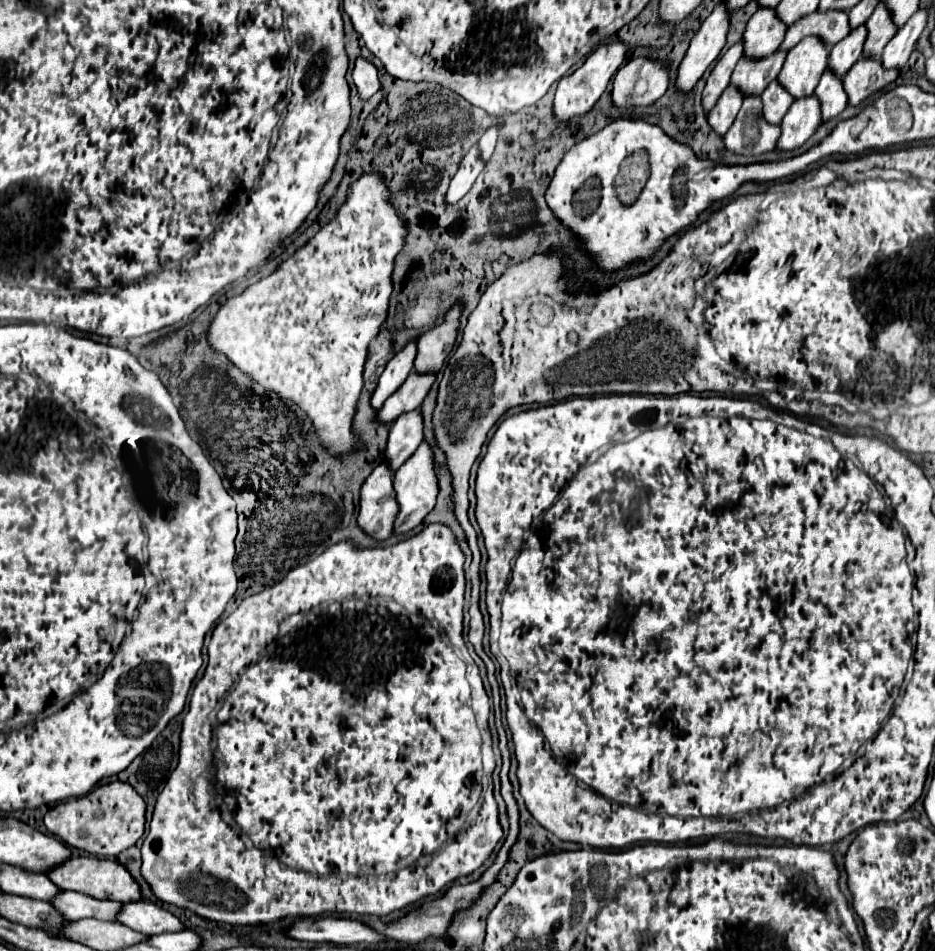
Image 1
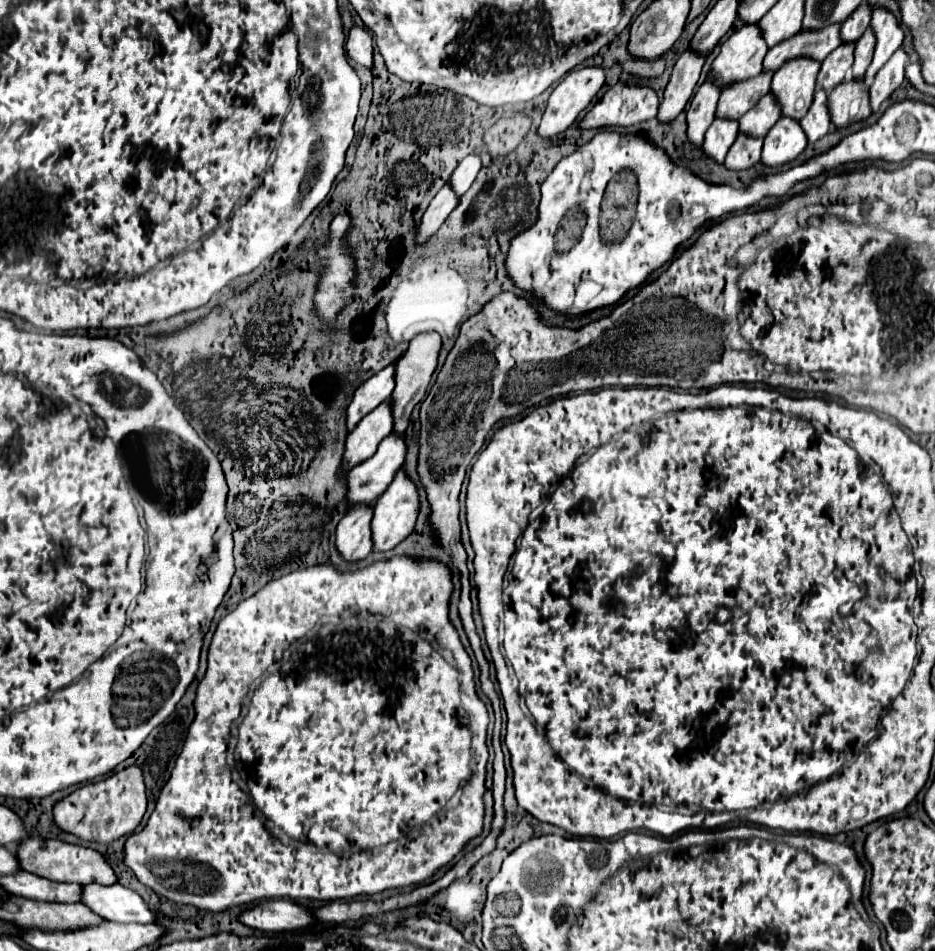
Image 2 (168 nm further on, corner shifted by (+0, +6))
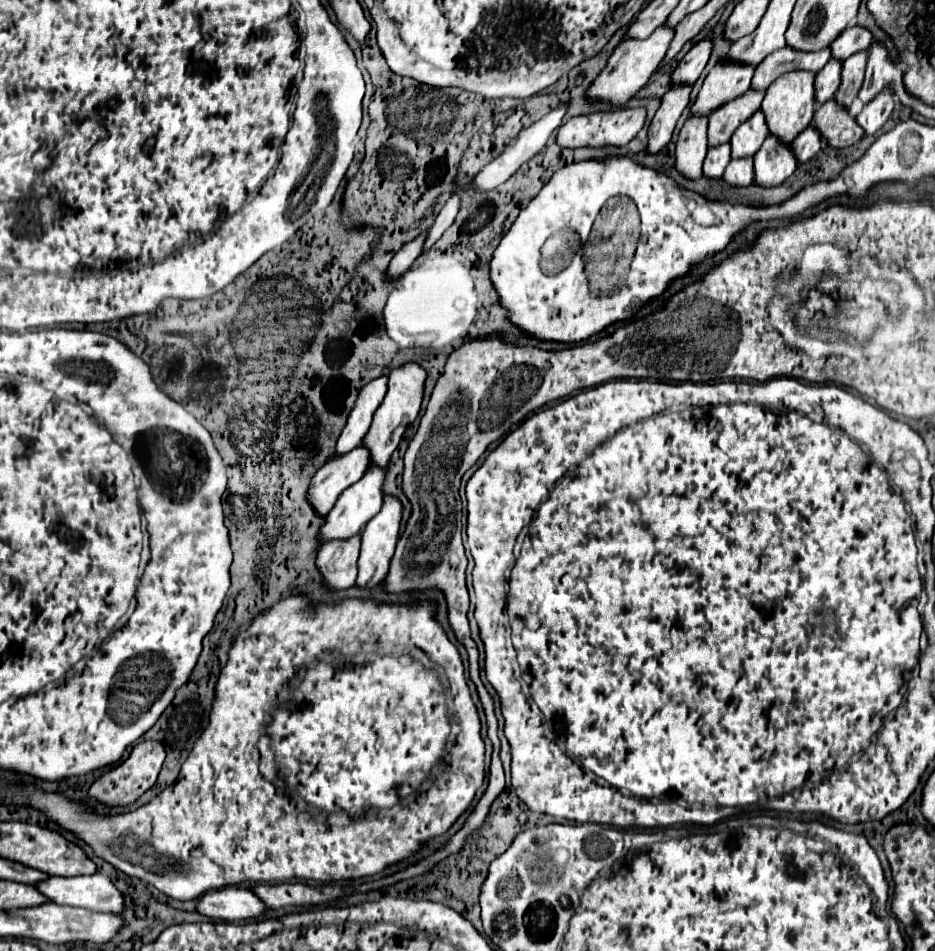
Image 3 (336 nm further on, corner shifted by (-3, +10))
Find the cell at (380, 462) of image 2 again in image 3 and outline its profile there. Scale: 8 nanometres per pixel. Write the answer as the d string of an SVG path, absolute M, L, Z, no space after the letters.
M369 468L357 484L349 486L339 496L335 508L327 514L325 524L321 526L319 544L325 544L329 540L347 540L347 538L353 538L353 536L363 532L365 524L381 510L381 504L383 504L383 478L385 478L383 468Z

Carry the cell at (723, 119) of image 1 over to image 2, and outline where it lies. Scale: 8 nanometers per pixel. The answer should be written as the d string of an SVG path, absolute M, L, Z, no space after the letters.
M714 120L704 138L704 152L716 162L724 162L730 144L736 140L738 120Z

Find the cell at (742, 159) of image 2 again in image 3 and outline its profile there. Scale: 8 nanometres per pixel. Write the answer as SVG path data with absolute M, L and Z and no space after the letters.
M739 158L739 160L731 160L725 174L723 174L723 182L735 188L745 188L753 182L753 160L751 158Z

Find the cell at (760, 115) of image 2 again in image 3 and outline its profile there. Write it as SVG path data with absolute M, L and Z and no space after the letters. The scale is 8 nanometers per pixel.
M755 112L755 116L749 118L745 124L741 124L731 136L731 158L755 156L765 136L769 136L765 116L761 112Z

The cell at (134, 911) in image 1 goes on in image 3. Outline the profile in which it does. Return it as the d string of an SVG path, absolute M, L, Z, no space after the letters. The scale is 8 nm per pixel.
M103 874L93 876L73 876L73 878L57 878L49 876L41 884L33 884L39 888L47 900L57 904L81 906L95 912L113 912L119 914L123 904L123 894L113 886L113 882Z

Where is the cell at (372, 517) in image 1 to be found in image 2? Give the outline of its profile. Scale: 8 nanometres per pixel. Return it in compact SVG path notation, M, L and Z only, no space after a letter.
M354 504L336 528L336 544L346 560L362 560L372 550L372 504Z

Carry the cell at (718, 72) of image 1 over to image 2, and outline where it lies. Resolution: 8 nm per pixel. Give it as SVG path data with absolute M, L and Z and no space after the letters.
M704 80L700 84L700 88L696 90L692 102L690 102L690 110L688 110L688 140L692 144L702 144L704 142L704 134L708 130L708 126L712 124L714 116L714 108L720 96L720 88L714 88L714 84L710 84L708 80Z

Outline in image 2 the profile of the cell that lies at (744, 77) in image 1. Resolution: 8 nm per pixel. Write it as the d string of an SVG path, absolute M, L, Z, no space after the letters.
M760 72L750 80L738 80L730 88L722 88L716 116L720 118L742 118L768 90L772 72Z

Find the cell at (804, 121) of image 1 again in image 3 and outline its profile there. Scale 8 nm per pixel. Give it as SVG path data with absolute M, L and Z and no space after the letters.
M769 136L753 156L753 182L761 188L773 188L783 184L795 168L797 164L791 148Z

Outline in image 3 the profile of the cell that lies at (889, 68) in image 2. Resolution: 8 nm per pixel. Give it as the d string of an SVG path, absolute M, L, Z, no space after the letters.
M885 88L881 94L877 94L873 102L869 102L863 108L863 112L855 120L865 130L865 134L871 136L889 120L891 112L893 112L893 92Z

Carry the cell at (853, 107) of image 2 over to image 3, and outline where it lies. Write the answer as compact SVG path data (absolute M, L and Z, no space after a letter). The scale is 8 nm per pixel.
M829 100L817 108L813 124L817 124L817 130L831 148L847 148L863 138L861 126L857 126L855 118L851 118L845 108L837 106L835 100Z

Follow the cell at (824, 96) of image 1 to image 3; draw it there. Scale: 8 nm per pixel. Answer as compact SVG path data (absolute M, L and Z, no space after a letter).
M813 126L805 128L793 140L793 152L797 152L797 164L803 164L803 162L811 160L819 152L819 148L821 148L821 136Z

